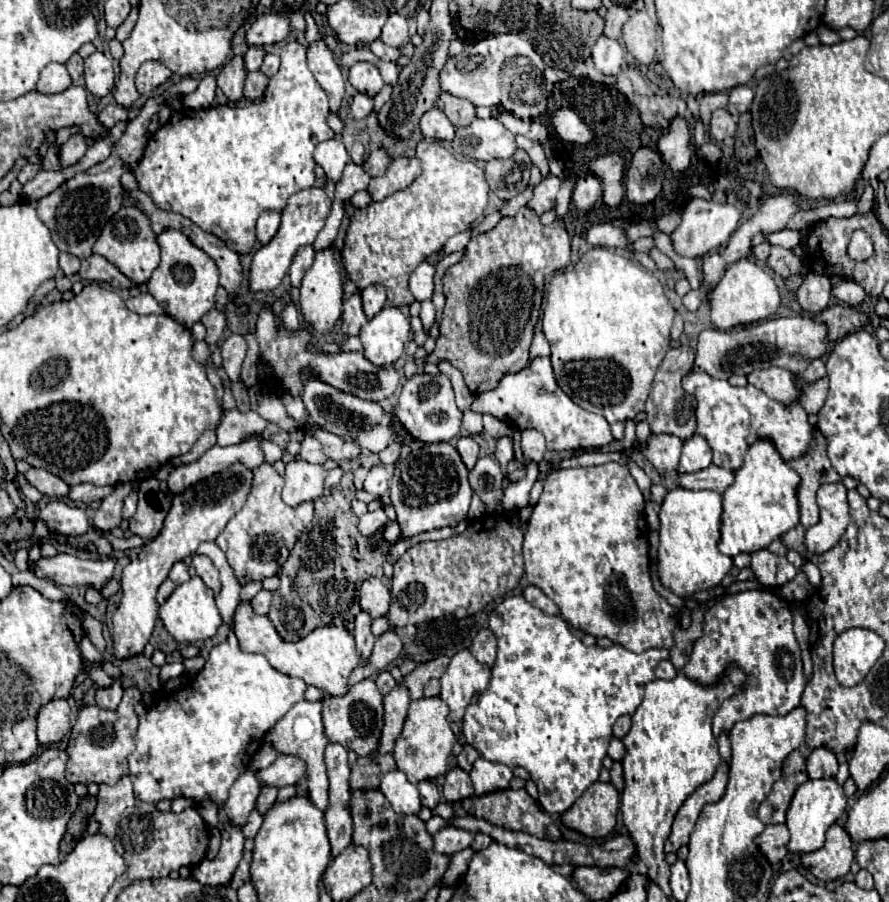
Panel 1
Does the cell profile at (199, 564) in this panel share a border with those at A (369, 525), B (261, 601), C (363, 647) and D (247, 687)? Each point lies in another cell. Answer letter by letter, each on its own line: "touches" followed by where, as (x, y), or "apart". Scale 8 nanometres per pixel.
A: apart
B: apart
C: apart
D: apart

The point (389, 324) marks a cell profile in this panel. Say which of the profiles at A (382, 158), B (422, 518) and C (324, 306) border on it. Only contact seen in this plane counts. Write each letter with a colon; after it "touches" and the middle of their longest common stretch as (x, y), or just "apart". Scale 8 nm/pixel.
A: apart
B: apart
C: apart

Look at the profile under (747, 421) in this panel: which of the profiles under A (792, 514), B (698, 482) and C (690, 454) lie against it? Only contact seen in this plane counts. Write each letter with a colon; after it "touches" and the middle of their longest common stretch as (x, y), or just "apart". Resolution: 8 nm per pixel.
A: touches (756, 441)
B: touches (722, 467)
C: touches (708, 444)

